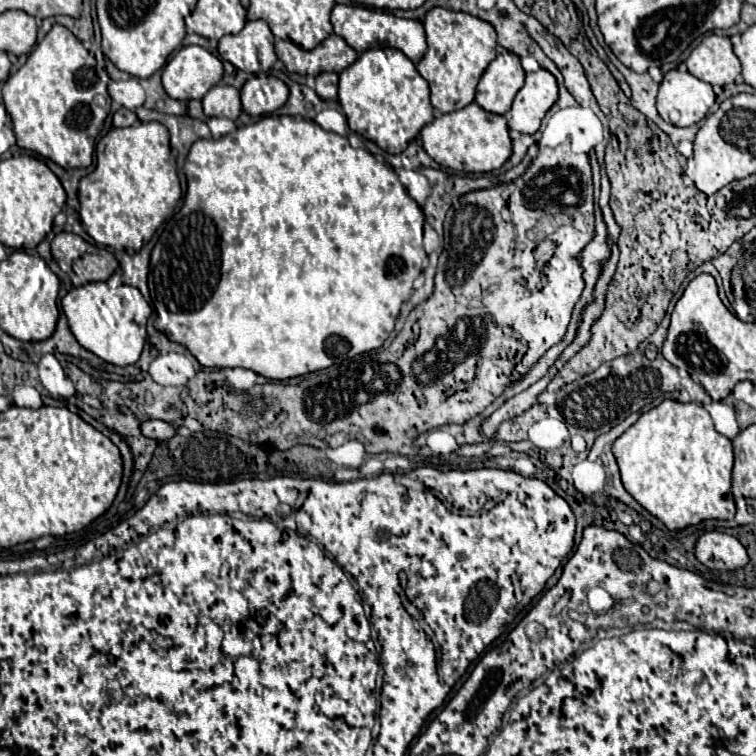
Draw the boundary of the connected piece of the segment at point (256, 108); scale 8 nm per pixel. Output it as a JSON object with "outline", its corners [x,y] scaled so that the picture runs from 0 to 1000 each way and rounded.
{"outline":[[[358,98],[329,103],[319,116],[319,138],[329,153],[351,153],[369,146],[382,130],[382,116],[374,106]]]}

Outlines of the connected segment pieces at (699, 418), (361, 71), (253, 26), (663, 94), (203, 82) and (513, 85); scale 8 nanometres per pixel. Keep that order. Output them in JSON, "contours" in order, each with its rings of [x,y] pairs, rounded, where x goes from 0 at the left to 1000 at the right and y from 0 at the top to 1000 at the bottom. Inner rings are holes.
{"contours":[[[[877,529],[872,537],[848,548],[845,556],[813,582],[811,601],[816,606],[827,648],[885,701],[925,693],[927,688],[967,688],[972,683],[967,653],[967,582],[943,566],[938,545],[925,532],[903,534],[896,529]]],[[[499,63],[475,71],[472,82],[448,98],[448,138],[462,161],[462,169],[475,180],[496,188],[501,196],[515,198],[515,204],[530,204],[538,190],[557,175],[557,169],[573,159],[567,111],[552,95],[549,85],[522,63]]],[[[351,26],[327,29],[316,45],[303,45],[290,53],[290,71],[311,90],[343,98],[353,95],[366,74],[361,69],[361,45]]],[[[888,93],[880,98],[872,124],[869,148],[890,167],[914,167],[938,148],[946,138],[946,122],[940,111],[919,103],[909,93]]],[[[242,61],[216,90],[216,116],[231,132],[269,130],[292,108],[295,85],[266,61]]],[[[663,69],[644,87],[634,111],[628,135],[652,151],[668,151],[687,116],[692,114],[694,95],[689,90],[687,74],[679,69]]]]}

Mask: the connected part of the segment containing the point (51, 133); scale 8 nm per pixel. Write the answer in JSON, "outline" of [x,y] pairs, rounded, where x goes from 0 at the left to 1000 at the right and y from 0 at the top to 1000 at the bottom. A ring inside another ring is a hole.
{"outline":[[[81,32],[70,34],[36,82],[9,103],[4,138],[17,159],[22,190],[83,222],[120,220],[126,183],[147,146],[142,108],[128,101],[126,74]]]}

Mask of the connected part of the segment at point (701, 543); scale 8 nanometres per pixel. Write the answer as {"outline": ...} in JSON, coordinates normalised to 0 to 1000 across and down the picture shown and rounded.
{"outline":[[[933,704],[919,717],[919,738],[940,754],[975,754],[991,743],[980,717],[959,704]]]}

